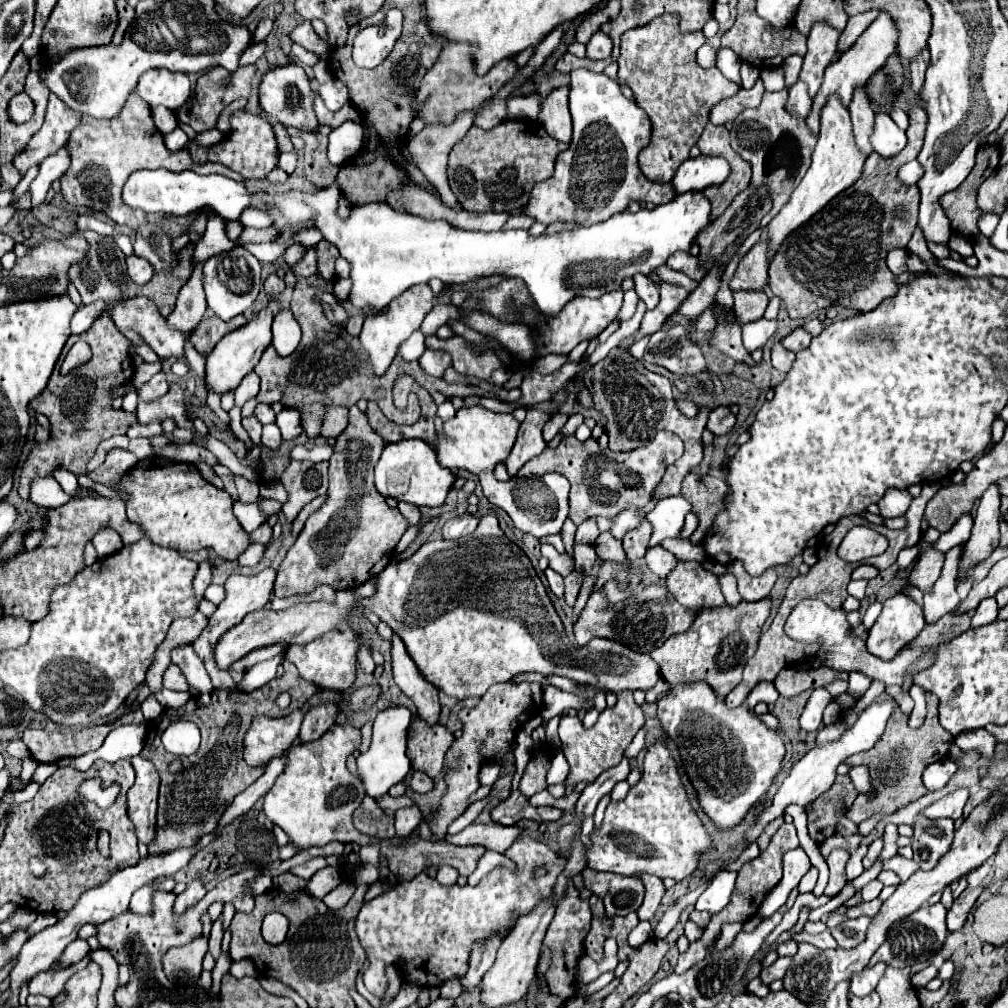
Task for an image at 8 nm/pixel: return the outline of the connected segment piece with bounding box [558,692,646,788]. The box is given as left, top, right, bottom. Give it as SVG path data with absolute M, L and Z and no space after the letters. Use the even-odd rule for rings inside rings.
M620 692L616 706L606 708L592 728L584 728L584 724L578 716L562 716L560 726L558 726L558 734L560 734L560 740L564 744L564 750L570 748L570 754L564 754L568 764L570 764L570 774L564 782L564 786L576 788L582 782L588 786L604 770L616 766L622 760L624 750L630 746L636 732L644 726L644 722L646 722L646 716L644 716L642 708L634 704L632 692Z

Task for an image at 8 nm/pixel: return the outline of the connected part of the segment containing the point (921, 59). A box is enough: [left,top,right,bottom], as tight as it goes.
[910,48,930,94]

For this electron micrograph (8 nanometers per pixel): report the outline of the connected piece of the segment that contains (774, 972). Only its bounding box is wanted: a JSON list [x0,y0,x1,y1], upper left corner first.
[760,958,792,984]

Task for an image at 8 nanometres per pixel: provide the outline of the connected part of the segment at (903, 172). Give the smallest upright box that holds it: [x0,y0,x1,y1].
[898,160,922,185]

